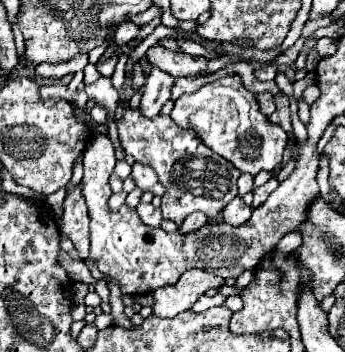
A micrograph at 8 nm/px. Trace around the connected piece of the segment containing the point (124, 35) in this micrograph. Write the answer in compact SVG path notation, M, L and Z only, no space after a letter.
M124 22L118 26L115 32L115 43L117 45L123 45L128 43L130 40L137 37L141 30L140 26L137 26L131 22Z

